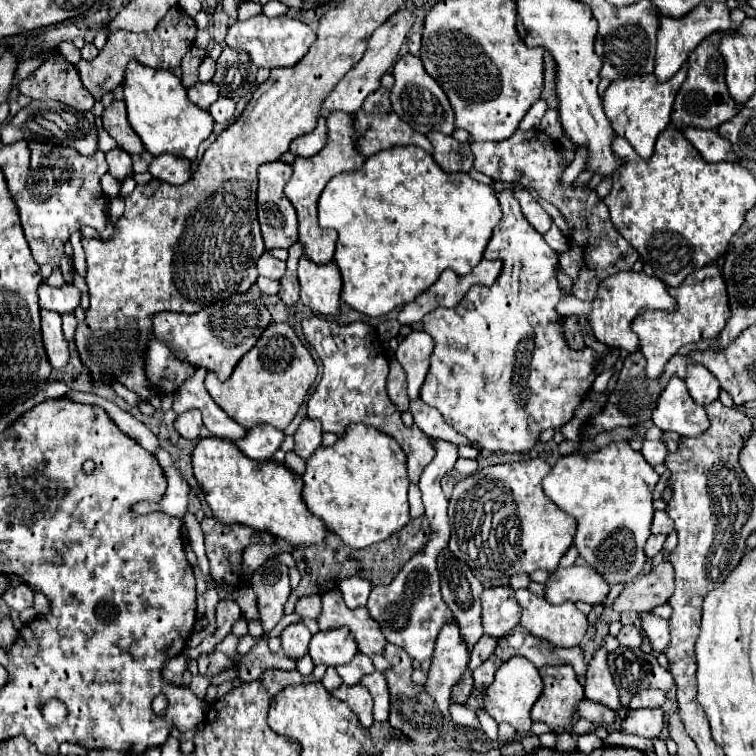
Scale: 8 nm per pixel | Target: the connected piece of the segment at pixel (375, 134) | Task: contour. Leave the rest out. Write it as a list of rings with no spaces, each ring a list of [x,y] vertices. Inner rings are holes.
[[[386,87],[376,89],[376,91],[362,103],[362,109],[352,115],[352,123],[354,123],[354,129],[364,137],[362,141],[356,141],[356,149],[358,149],[364,157],[372,157],[372,155],[376,155],[378,151],[384,151],[384,149],[396,147],[396,145],[418,145],[418,147],[422,147],[424,151],[432,153],[430,141],[428,141],[422,133],[416,133],[410,125],[406,125],[406,123],[394,113],[394,109],[392,109],[392,105],[390,105],[390,91],[388,91]]]

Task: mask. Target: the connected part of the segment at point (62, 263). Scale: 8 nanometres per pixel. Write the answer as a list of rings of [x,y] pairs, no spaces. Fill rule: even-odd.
[[[30,141],[30,173],[26,189],[18,193],[18,197],[14,199],[26,241],[44,279],[52,273],[52,269],[60,269],[68,283],[72,283],[74,263],[64,253],[64,243],[70,239],[74,231],[78,231],[84,225],[94,227],[98,231],[106,229],[108,199],[100,187],[100,177],[106,171],[108,165],[102,151],[86,157],[70,147]]]

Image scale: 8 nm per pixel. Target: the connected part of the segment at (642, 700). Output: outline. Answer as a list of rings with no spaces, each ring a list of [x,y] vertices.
[[[646,689],[642,693],[636,693],[630,701],[630,707],[662,707],[666,701],[666,693],[658,691],[658,689]]]

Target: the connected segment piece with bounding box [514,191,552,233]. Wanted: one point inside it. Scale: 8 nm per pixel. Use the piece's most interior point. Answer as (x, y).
(534, 212)

